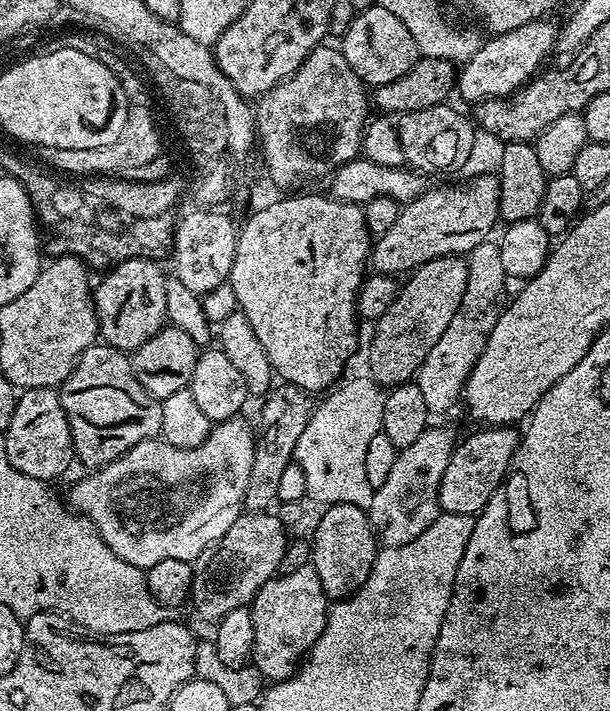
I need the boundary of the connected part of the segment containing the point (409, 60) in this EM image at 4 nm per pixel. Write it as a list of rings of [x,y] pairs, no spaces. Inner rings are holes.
[[[379,2],[373,3],[371,8],[361,8],[356,12],[354,22],[350,22],[350,26],[343,34],[342,51],[346,62],[350,62],[350,70],[358,74],[358,78],[365,86],[389,84],[394,82],[394,78],[402,78],[402,74],[406,74],[406,70],[410,70],[410,66],[414,66],[421,57],[414,38],[410,38],[410,30],[402,26],[402,18],[390,14],[390,10],[386,10]]]

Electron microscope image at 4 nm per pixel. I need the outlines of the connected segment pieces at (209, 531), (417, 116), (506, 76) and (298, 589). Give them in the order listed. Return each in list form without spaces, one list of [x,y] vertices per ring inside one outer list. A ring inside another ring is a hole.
[[[244,418],[219,421],[206,440],[200,446],[194,446],[193,448],[170,446],[162,438],[138,442],[138,446],[126,450],[126,454],[122,454],[117,460],[110,462],[104,468],[89,471],[85,480],[80,480],[73,486],[72,493],[66,496],[66,500],[79,515],[92,521],[97,534],[106,542],[106,546],[110,546],[110,550],[114,550],[114,554],[118,554],[118,558],[130,562],[135,568],[147,570],[150,566],[154,566],[154,562],[163,562],[165,558],[178,558],[179,560],[192,562],[195,561],[198,554],[202,554],[202,550],[206,550],[206,546],[210,546],[215,540],[222,538],[222,534],[226,534],[226,530],[230,530],[230,526],[234,526],[234,522],[240,517],[244,508],[246,482],[250,482],[250,466],[254,466],[255,449],[256,437],[253,425],[251,428],[244,421]]]
[[[448,102],[435,104],[422,110],[403,113],[399,117],[396,129],[407,167],[421,174],[444,172],[447,168],[462,167],[471,158],[476,148],[477,129],[469,117],[468,121],[458,109],[450,105]]]
[[[531,20],[509,32],[489,35],[481,43],[479,50],[469,60],[463,61],[458,74],[458,96],[460,92],[462,99],[479,102],[491,98],[506,98],[523,88],[537,75],[541,67],[539,64],[547,58],[548,51],[553,51],[557,47],[558,28],[549,20]]]
[[[311,563],[285,571],[266,581],[252,597],[250,611],[254,624],[251,663],[265,681],[288,680],[311,652],[324,629],[330,601],[318,582]]]

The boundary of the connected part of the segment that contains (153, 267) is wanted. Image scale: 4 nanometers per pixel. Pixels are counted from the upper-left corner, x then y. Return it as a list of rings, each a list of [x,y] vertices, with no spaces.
[[[124,258],[117,268],[112,268],[94,288],[96,301],[96,326],[98,336],[105,344],[118,351],[131,354],[165,327],[166,273],[156,260]]]

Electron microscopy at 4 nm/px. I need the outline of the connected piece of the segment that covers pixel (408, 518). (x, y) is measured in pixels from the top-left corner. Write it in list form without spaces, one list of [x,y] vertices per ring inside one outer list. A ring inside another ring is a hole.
[[[430,426],[410,446],[397,451],[390,478],[374,489],[372,504],[366,509],[381,545],[393,548],[414,542],[422,530],[436,521],[441,513],[436,491],[442,482],[442,474],[446,474],[446,462],[450,462],[453,447],[450,429]]]

